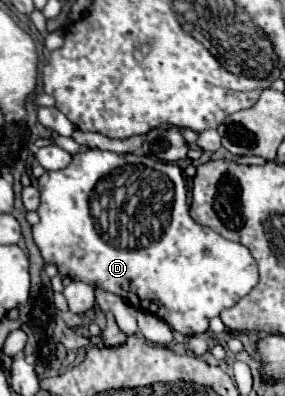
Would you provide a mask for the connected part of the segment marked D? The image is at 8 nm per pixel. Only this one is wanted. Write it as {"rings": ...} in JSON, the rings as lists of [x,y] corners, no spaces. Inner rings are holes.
{"rings":[[[81,148],[77,154],[73,154],[71,164],[63,170],[57,172],[45,172],[38,179],[38,189],[41,192],[41,204],[39,204],[39,222],[37,226],[33,226],[33,238],[37,238],[37,246],[45,258],[45,262],[55,262],[59,266],[61,276],[71,276],[75,280],[81,282],[89,282],[89,284],[99,284],[103,290],[113,292],[117,296],[121,296],[125,302],[129,302],[131,306],[135,306],[137,310],[143,312],[151,312],[159,318],[163,318],[173,330],[181,332],[181,334],[203,334],[209,330],[209,320],[213,316],[219,316],[225,308],[235,306],[245,294],[251,292],[251,288],[259,282],[259,270],[257,270],[257,262],[253,260],[251,252],[237,242],[231,242],[223,236],[219,236],[217,232],[213,232],[207,226],[197,224],[191,216],[189,216],[189,208],[187,208],[187,190],[185,190],[185,182],[179,182],[179,166],[177,164],[165,164],[159,160],[153,160],[151,156],[135,156],[135,154],[115,154],[109,150],[99,150],[99,148]]]}

